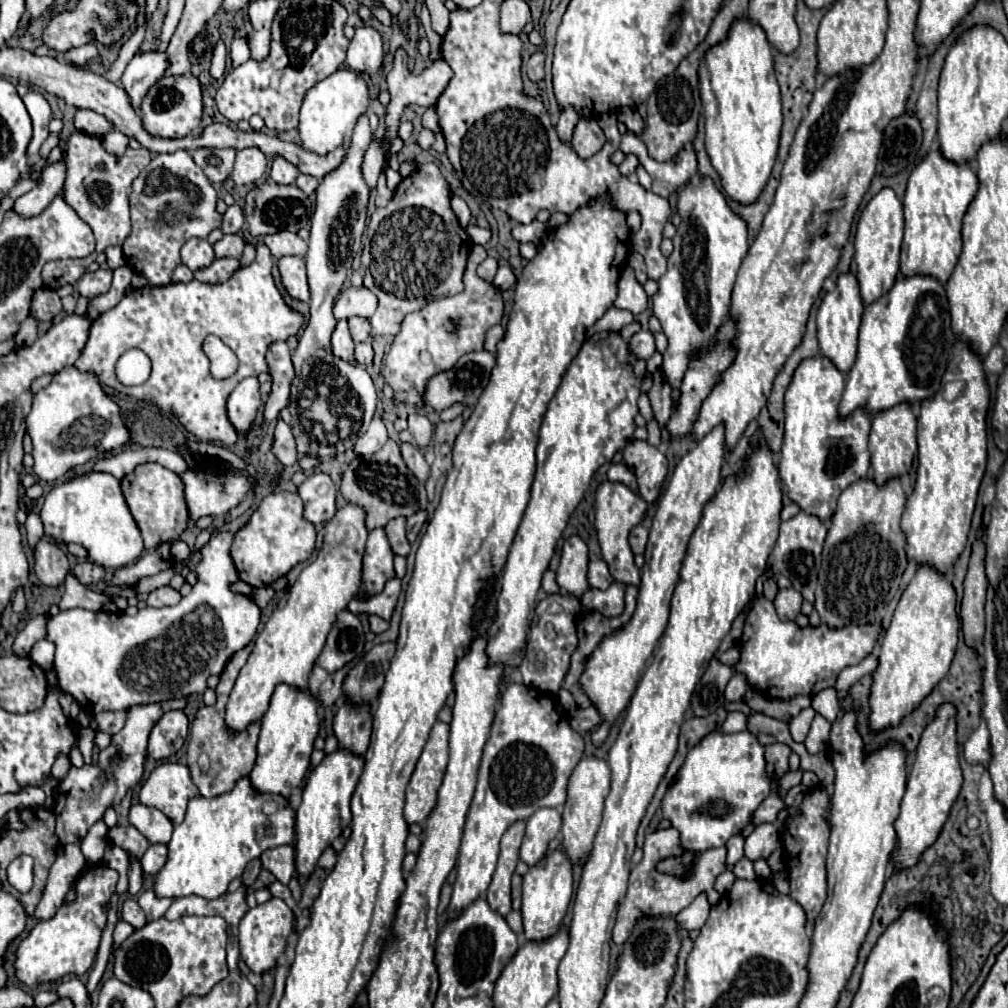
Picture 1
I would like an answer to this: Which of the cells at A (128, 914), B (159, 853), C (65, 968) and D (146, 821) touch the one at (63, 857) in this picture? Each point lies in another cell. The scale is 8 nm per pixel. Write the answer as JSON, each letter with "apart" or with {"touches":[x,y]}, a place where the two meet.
{"A":"apart","B":"apart","C":{"touches":[53,916]},"D":"apart"}

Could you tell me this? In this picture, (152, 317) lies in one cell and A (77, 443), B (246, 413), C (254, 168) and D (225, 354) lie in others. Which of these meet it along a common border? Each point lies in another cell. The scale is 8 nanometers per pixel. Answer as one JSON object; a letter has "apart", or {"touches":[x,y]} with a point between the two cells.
{"A":{"touches":[92,372]},"B":{"touches":[228,397]},"C":"apart","D":{"touches":[209,360]}}

